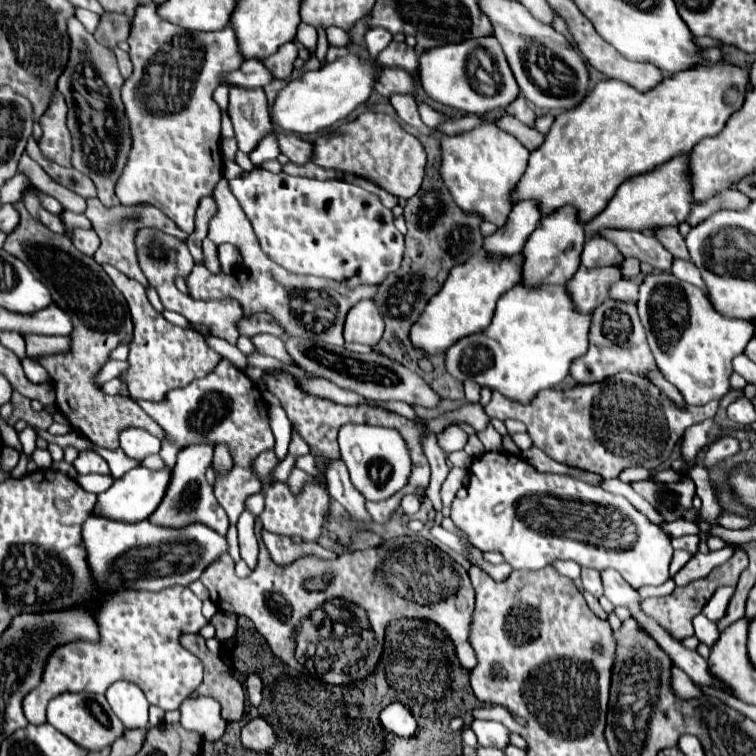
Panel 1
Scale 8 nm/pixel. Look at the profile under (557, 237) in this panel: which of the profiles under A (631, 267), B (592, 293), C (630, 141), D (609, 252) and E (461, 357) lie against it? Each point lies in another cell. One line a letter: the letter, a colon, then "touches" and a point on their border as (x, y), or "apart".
A: apart
B: touches (572, 276)
C: touches (565, 206)
D: touches (580, 253)
E: touches (541, 286)

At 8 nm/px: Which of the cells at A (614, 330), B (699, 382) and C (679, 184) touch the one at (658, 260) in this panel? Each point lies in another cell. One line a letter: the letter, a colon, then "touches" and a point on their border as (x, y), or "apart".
A: apart
B: touches (662, 271)
C: touches (621, 228)

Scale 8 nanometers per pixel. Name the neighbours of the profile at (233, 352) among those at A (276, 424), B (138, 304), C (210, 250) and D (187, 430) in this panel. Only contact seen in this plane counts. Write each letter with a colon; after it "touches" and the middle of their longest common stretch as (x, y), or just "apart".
A: apart
B: touches (210, 347)
C: apart
D: touches (233, 364)

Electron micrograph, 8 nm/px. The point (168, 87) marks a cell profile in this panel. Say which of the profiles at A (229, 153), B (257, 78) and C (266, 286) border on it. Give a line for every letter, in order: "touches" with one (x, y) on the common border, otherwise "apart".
A: touches (220, 149)
B: touches (232, 71)
C: touches (215, 186)

